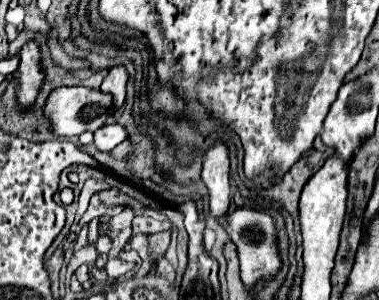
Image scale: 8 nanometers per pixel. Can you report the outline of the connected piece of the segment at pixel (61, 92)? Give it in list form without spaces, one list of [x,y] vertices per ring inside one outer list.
[[[61,87],[53,91],[45,105],[45,117],[51,125],[51,131],[57,137],[77,137],[85,131],[97,131],[105,125],[107,117],[115,113],[115,105],[109,93],[101,93],[89,87]]]

